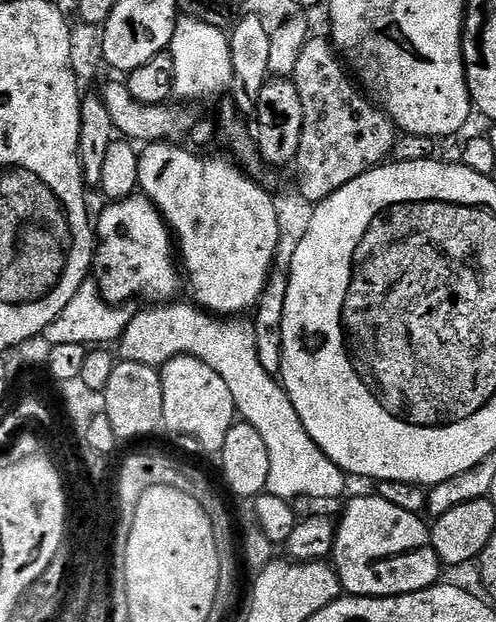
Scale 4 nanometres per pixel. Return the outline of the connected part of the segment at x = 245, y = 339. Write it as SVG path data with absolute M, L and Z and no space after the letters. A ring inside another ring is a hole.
M158 304L153 308L139 309L138 314L128 324L120 339L122 346L121 357L128 361L161 368L168 360L177 358L179 354L187 354L190 358L198 358L208 368L212 368L228 384L228 392L232 392L232 400L237 417L243 422L252 424L256 432L268 447L268 484L269 493L287 500L294 498L338 498L346 490L347 475L334 461L314 443L312 436L300 424L300 416L296 416L296 408L292 408L290 398L277 377L264 370L257 359L256 340L253 329L246 326L242 320L223 320L218 316L211 316L197 305L174 306L175 304Z

